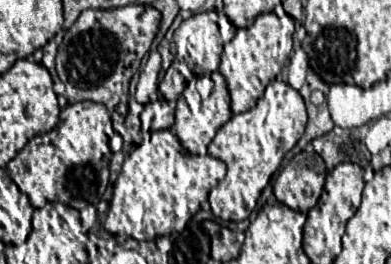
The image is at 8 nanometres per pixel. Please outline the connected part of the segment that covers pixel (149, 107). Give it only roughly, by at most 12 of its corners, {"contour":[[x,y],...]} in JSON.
{"contour":[[159,99],[144,105],[141,129],[170,128],[175,104]]}

